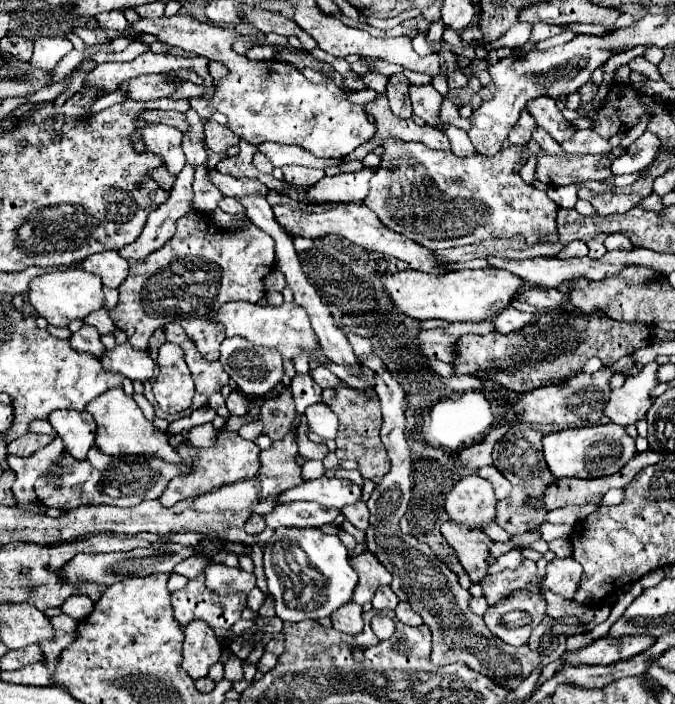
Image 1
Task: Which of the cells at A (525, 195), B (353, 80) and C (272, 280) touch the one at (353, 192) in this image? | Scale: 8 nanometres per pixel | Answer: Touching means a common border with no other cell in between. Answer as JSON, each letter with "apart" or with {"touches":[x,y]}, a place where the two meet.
{"A":{"touches":[369,185]},"B":"apart","C":"apart"}

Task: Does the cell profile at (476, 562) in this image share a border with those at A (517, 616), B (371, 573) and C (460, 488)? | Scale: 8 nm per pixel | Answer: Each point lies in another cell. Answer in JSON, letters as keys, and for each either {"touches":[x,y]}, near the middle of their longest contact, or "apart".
{"A":"apart","B":"apart","C":{"touches":[464,524]}}

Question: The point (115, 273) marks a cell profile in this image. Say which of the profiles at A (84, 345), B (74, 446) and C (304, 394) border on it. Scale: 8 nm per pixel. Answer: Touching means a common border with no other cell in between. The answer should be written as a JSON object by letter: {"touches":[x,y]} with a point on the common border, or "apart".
{"A":"apart","B":"apart","C":"apart"}

